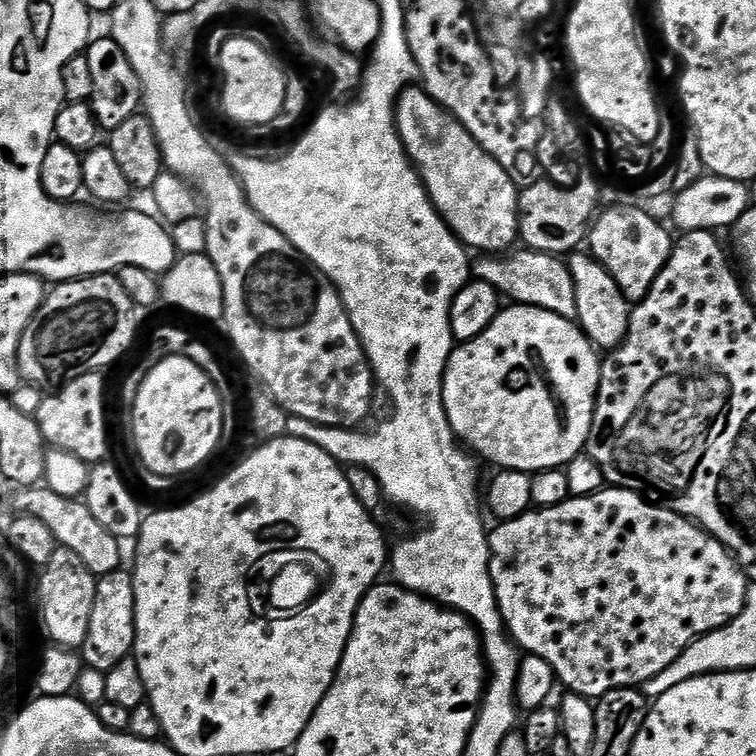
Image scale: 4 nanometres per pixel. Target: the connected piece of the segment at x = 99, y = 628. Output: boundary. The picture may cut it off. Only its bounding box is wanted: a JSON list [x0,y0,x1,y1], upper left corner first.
[82,570,136,673]

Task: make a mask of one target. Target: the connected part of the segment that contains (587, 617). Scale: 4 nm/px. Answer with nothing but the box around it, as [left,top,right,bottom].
[488,486,750,702]

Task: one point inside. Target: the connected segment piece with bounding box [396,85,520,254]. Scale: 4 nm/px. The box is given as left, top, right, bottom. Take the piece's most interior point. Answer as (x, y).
(476, 198)

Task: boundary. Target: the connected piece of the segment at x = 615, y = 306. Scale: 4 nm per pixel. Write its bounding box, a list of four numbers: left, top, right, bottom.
[566,251,633,349]

